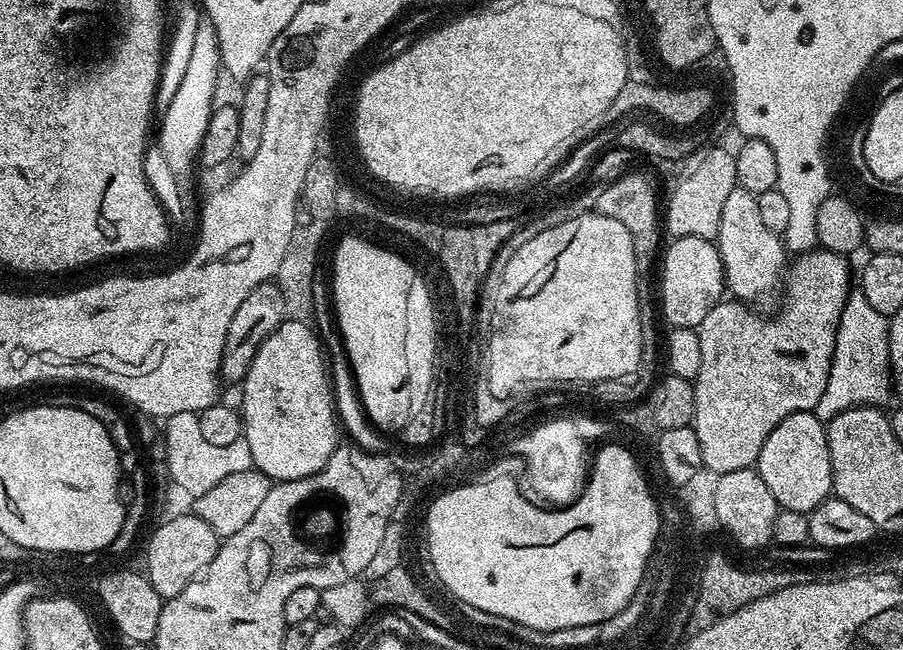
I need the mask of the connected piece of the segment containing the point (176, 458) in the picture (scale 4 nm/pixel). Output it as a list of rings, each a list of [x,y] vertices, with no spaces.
[[[183,412],[167,417],[168,429],[162,435],[166,442],[166,462],[168,463],[171,483],[182,486],[194,497],[206,494],[210,486],[218,486],[222,478],[230,478],[230,474],[247,472],[253,467],[250,446],[241,438],[238,442],[230,442],[230,446],[214,446],[206,442],[202,430],[198,426],[198,415],[194,412]]]

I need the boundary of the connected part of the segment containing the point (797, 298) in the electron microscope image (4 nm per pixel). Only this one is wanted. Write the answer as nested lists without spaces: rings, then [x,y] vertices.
[[[801,252],[793,260],[796,261],[793,264],[791,261],[786,268],[786,279],[782,284],[784,305],[776,320],[763,320],[758,313],[748,309],[751,307],[747,303],[724,298],[712,307],[706,318],[702,318],[696,329],[698,347],[702,349],[702,366],[692,386],[694,418],[690,426],[698,434],[704,468],[716,476],[753,467],[762,450],[762,442],[770,438],[770,430],[774,430],[782,418],[790,418],[790,414],[815,410],[826,390],[826,378],[830,378],[834,358],[838,318],[842,316],[842,306],[846,306],[846,298],[853,287],[854,272],[852,276],[848,269],[849,257],[839,256],[836,252]]]

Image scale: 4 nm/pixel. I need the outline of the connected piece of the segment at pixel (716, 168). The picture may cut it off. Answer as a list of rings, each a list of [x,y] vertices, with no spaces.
[[[701,146],[692,156],[683,161],[684,169],[672,188],[668,208],[663,209],[662,224],[669,237],[693,236],[712,240],[718,234],[718,222],[722,222],[722,205],[730,190],[738,187],[734,170],[735,155],[724,148]]]

